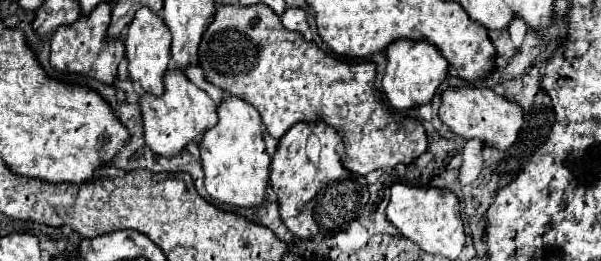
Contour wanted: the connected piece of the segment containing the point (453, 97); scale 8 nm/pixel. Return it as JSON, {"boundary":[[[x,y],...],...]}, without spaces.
{"boundary":[[[460,87],[460,89],[446,89],[442,93],[440,105],[440,119],[460,137],[464,139],[480,139],[500,151],[508,149],[520,131],[522,125],[522,107],[518,103],[506,101],[502,95],[496,95],[488,87]]]}

